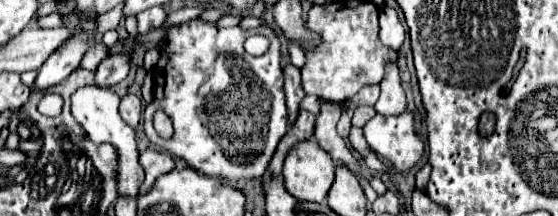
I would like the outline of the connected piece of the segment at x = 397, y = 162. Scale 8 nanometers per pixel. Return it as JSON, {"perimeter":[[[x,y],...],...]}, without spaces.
{"perimeter":[[[411,111],[401,115],[375,115],[363,127],[369,147],[389,161],[393,171],[407,173],[423,155],[423,139],[415,133],[415,117]]]}

